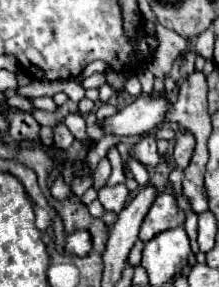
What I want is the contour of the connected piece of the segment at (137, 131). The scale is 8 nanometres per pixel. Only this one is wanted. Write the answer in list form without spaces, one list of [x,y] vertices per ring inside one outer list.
[[[139,96],[133,104],[119,110],[115,116],[105,120],[97,120],[99,128],[105,134],[113,136],[143,136],[153,132],[161,122],[163,114],[167,112],[167,98],[165,96]]]

